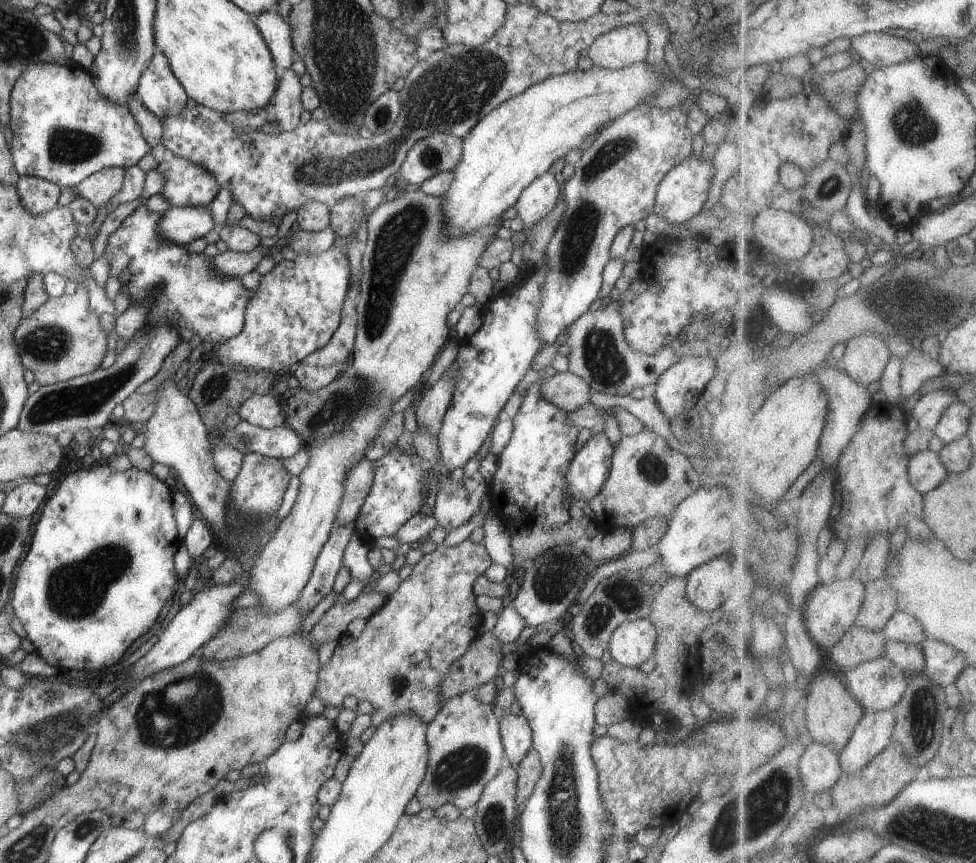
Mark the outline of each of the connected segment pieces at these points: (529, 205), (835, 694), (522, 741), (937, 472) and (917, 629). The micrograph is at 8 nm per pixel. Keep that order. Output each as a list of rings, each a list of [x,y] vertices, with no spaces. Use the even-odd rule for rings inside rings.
[[[550,171],[531,182],[518,197],[514,208],[524,225],[523,231],[529,231],[540,222],[559,201],[562,187]]]
[[[836,670],[836,674],[822,672],[818,676],[820,680],[818,678],[813,680],[812,694],[808,692],[803,705],[806,707],[806,726],[814,740],[834,745],[842,756],[844,749],[851,743],[854,733],[861,726],[862,719],[865,718],[868,711],[858,697],[849,690],[843,673]]]
[[[509,711],[505,712],[499,721],[506,762],[516,766],[533,747],[531,724],[524,718],[524,715],[512,715]]]
[[[930,449],[912,458],[910,470],[913,483],[924,494],[942,486],[951,472],[943,461],[941,453]]]
[[[899,610],[884,631],[891,640],[906,644],[922,645],[929,639],[925,624],[917,616],[906,611]]]

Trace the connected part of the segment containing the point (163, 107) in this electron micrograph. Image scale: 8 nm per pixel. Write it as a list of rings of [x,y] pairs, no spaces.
[[[158,51],[139,80],[136,96],[159,119],[179,115],[188,95],[174,76],[166,56]]]

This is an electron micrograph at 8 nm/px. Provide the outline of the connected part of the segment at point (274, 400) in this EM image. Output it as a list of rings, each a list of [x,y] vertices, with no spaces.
[[[252,395],[239,408],[241,420],[265,429],[273,429],[285,425],[284,405],[276,396]]]

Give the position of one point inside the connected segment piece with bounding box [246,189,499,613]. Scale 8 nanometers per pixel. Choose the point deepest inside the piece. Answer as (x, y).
(414, 274)

